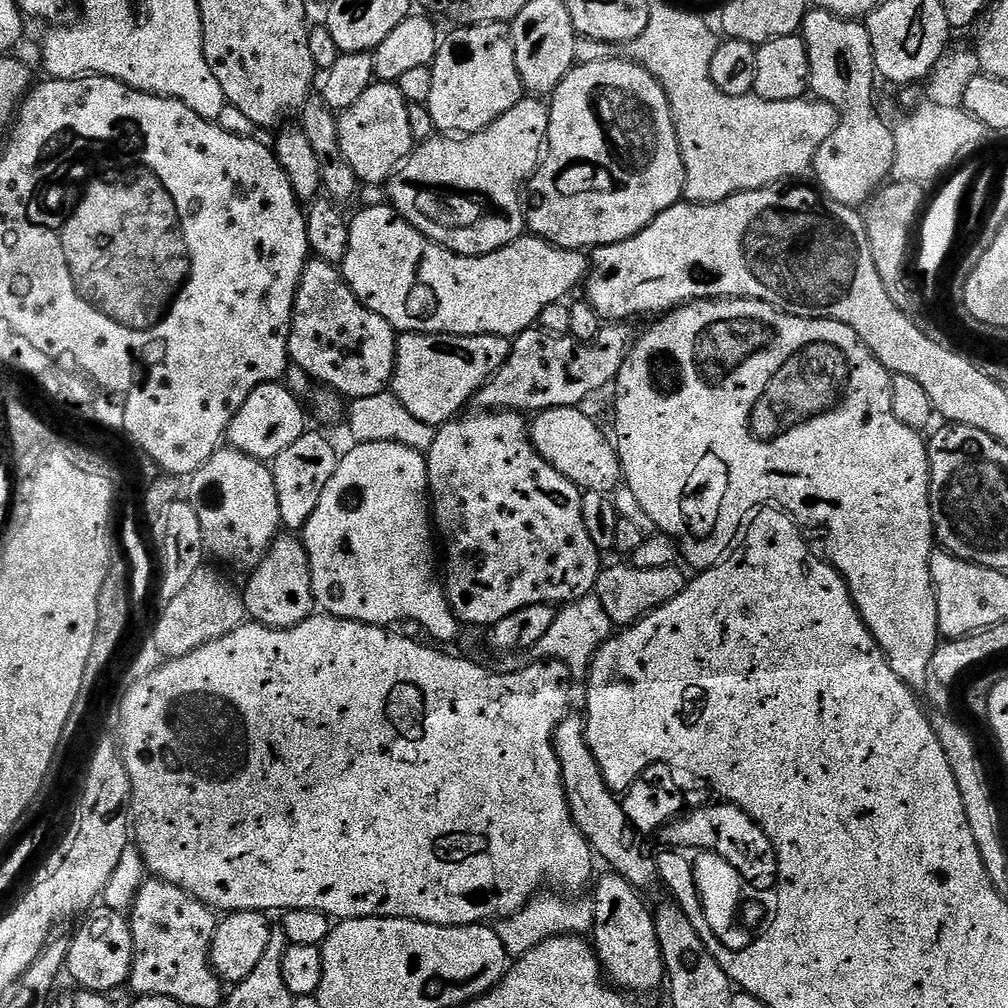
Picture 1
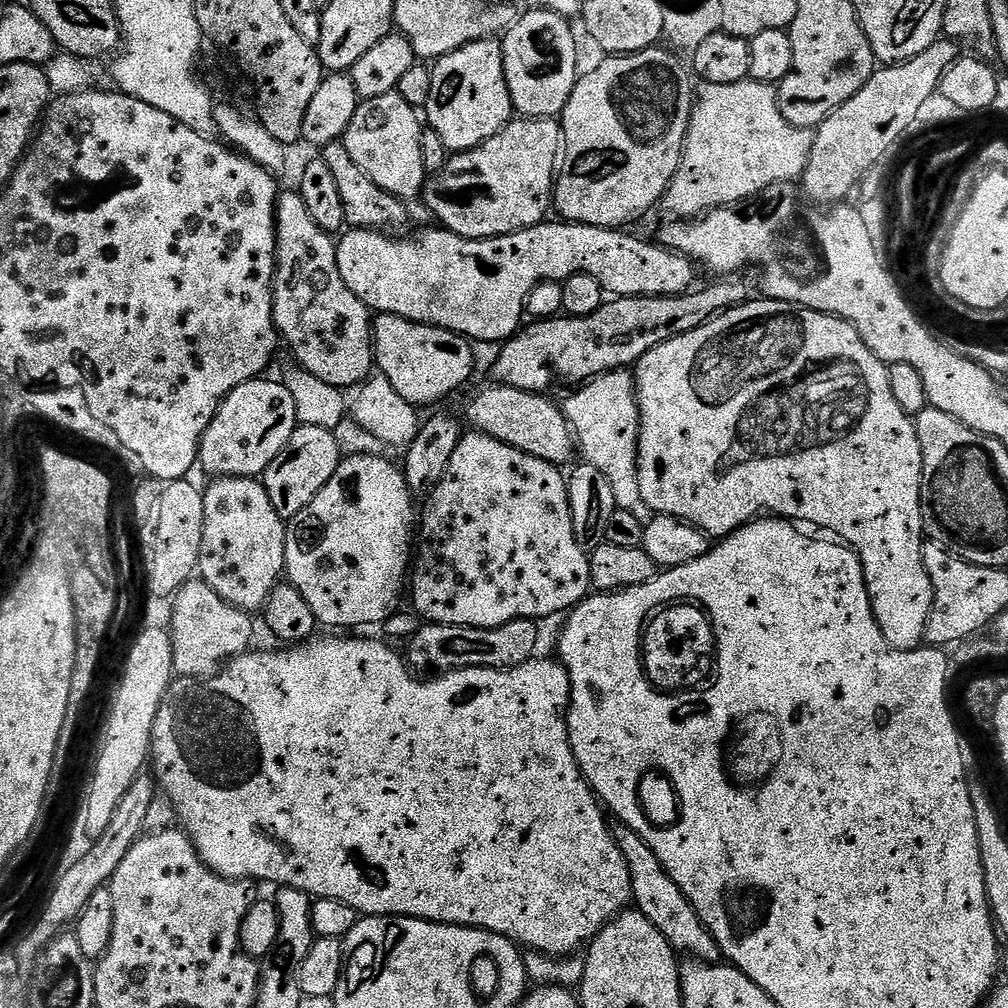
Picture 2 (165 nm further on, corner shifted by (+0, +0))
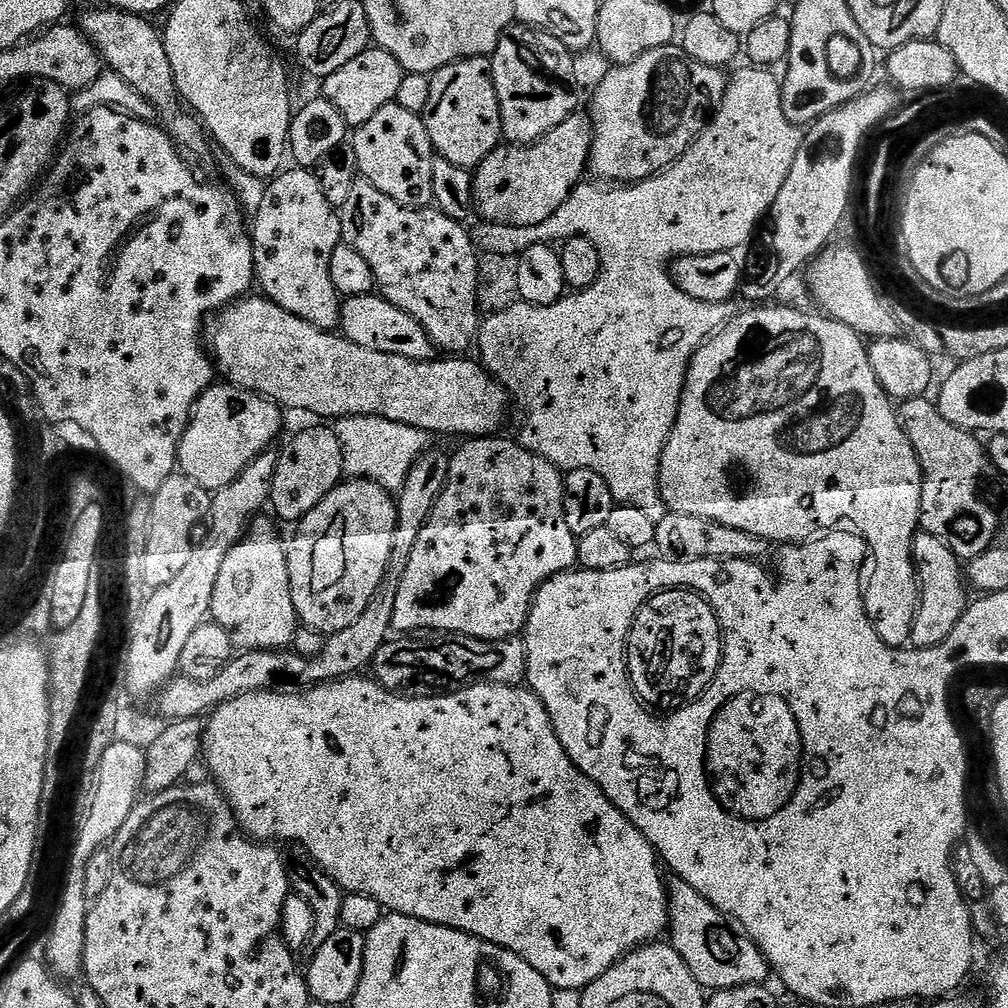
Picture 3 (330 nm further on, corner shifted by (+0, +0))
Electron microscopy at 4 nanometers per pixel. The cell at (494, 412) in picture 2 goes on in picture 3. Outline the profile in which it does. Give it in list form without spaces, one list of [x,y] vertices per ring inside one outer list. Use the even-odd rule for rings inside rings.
[[[249,294],[234,304],[229,304],[215,317],[216,329],[212,332],[212,344],[210,340],[210,355],[225,381],[234,384],[238,388],[244,388],[247,392],[256,392],[260,396],[267,396],[274,403],[279,404],[281,409],[297,408],[300,412],[309,412],[312,416],[332,416],[331,418],[343,418],[346,416],[381,416],[390,422],[398,422],[406,426],[420,428],[423,432],[435,434],[441,432],[444,436],[462,436],[461,438],[479,438],[499,433],[500,427],[504,424],[504,419],[510,412],[510,397],[508,391],[489,374],[483,363],[475,359],[464,360],[468,358],[433,358],[430,360],[411,360],[402,358],[398,354],[386,354],[378,350],[366,350],[366,346],[358,346],[354,342],[347,340],[344,335],[337,334],[332,330],[325,330],[282,310],[274,301],[265,298],[260,294]]]

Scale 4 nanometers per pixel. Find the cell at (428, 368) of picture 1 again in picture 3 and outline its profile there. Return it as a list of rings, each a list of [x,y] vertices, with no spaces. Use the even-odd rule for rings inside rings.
[[[379,294],[366,296],[349,296],[341,303],[339,331],[350,342],[366,346],[366,350],[378,350],[386,354],[398,354],[411,360],[430,360],[434,356],[434,345],[431,338],[398,306],[391,304]]]

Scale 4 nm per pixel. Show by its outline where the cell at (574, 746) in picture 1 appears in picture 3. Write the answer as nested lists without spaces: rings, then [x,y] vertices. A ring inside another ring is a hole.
[[[669,875],[666,880],[668,889],[668,927],[667,939],[674,950],[682,954],[682,962],[690,966],[690,974],[705,990],[737,988],[747,984],[764,984],[770,976],[768,960],[758,950],[758,946],[746,934],[746,930],[737,920],[729,920],[690,882]]]

